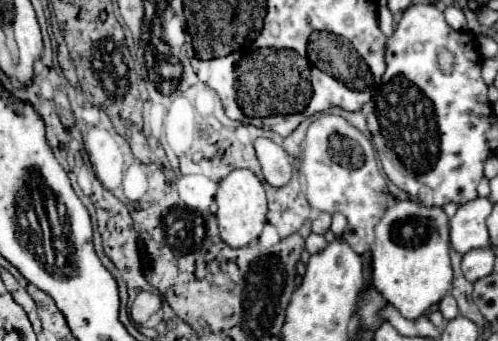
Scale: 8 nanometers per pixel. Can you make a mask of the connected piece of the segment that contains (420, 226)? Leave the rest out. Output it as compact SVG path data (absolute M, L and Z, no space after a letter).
M394 200L394 204L386 208L376 226L376 242L372 246L372 284L404 318L410 320L422 316L432 304L440 302L452 284L450 218L440 206L426 206L418 200Z

